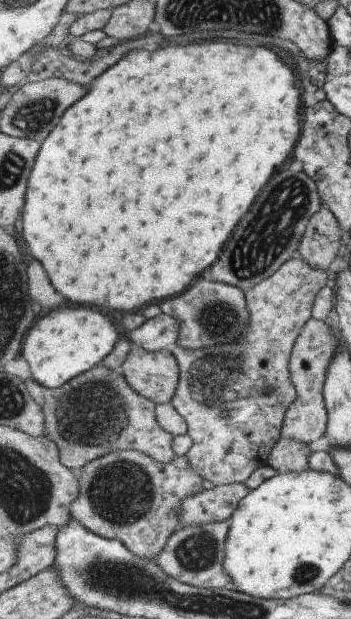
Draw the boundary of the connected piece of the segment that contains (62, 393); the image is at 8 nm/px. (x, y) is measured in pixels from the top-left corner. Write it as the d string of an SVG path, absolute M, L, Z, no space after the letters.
M96 365L60 388L48 388L33 377L30 377L26 384L46 415L46 435L59 446L63 465L76 473L90 461L115 450L137 450L148 453L155 461L163 463L173 461L177 457L174 450L175 435L163 429L158 422L156 403L136 392L123 374L103 365Z

